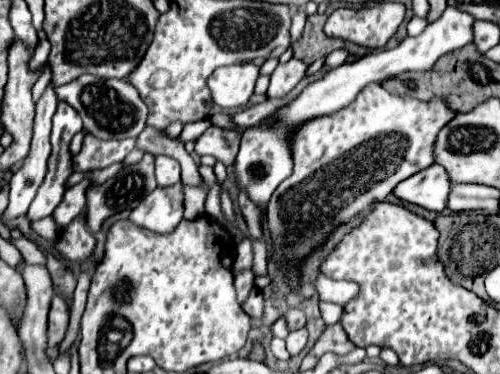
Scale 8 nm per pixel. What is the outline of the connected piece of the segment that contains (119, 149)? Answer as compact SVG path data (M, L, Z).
M83 130L83 148L73 156L75 172L89 172L97 168L107 168L115 162L121 162L135 146L137 138L125 140L101 140Z

